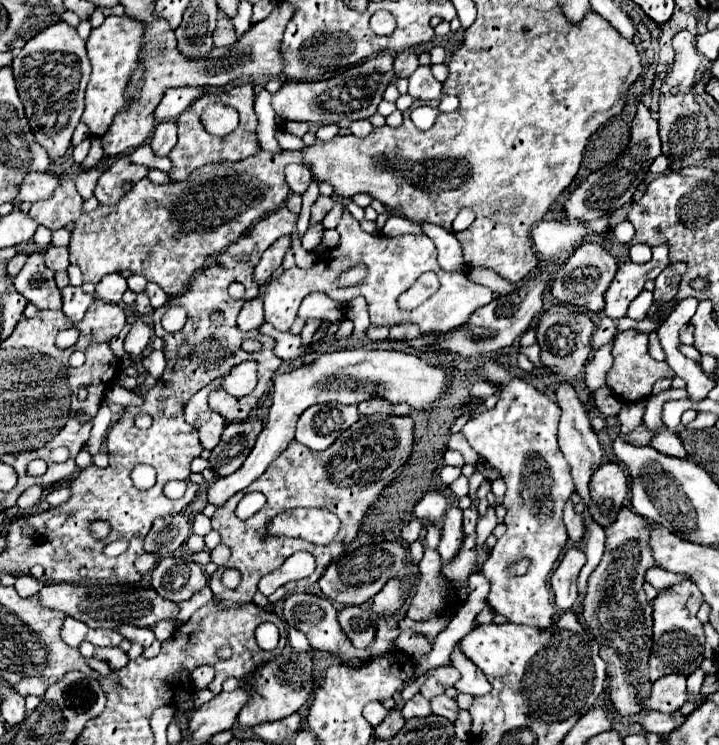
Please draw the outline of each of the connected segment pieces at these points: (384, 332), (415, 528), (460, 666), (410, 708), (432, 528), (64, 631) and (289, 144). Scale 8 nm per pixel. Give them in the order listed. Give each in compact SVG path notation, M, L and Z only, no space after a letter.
M369 326L367 328L367 336L369 336L369 340L375 340L375 342L381 342L381 340L387 340L387 336L389 336L389 328L387 326Z
M414 519L405 526L403 526L403 530L401 530L401 538L405 540L405 542L415 542L417 538L419 538L419 532L421 532L423 528L423 524Z
M459 644L451 652L451 664L461 672L461 678L455 684L457 692L465 692L465 694L471 694L471 696L489 692L489 682L485 680L485 674L461 652Z
M415 694L413 700L405 702L403 710L401 710L403 718L415 718L415 716L429 716L431 714L431 708L429 708L429 702L421 696L421 694Z
M427 524L425 530L427 530L425 546L429 546L429 548L437 548L437 544L439 544L439 540L441 540L441 528L439 528L439 524Z
M67 618L67 620L63 622L63 628L61 628L61 638L63 638L63 642L69 644L69 646L79 646L79 644L85 640L87 630L89 630L89 628L87 628L83 622Z
M279 128L275 130L275 138L277 138L277 142L279 142L279 146L283 150L301 150L305 146L301 138L297 138L297 136L293 136L293 134L285 132L285 130L279 130Z

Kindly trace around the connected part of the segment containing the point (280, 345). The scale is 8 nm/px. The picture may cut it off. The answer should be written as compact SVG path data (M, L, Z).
M267 322L259 327L259 331L264 335L274 337L276 340L275 354L277 354L277 358L281 358L281 360L293 362L293 360L303 358L305 354L311 352L309 346L303 346L301 336L297 336L297 334L291 334L291 332L280 332L275 330L275 328Z

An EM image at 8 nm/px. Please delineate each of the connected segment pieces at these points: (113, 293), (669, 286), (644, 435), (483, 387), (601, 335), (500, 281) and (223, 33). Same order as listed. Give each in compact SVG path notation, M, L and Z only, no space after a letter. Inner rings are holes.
M115 272L115 274L105 276L105 278L97 284L95 298L103 300L103 302L109 302L109 304L119 304L119 302L121 302L121 296L125 294L125 290L127 289L127 280L125 280L121 274Z
M677 262L677 264L669 264L669 266L657 276L657 280L655 280L655 290L653 290L653 306L651 306L649 312L647 312L649 318L655 318L657 312L675 298L677 288L679 288L679 280L681 280L681 276L685 274L685 270L687 270L687 264Z
M642 423L625 437L625 440L633 445L650 445L653 434Z
M479 380L479 382L475 382L475 386L471 388L471 396L485 400L487 396L497 394L497 390L499 390L497 384L493 384L493 382L489 382L489 380Z
M603 316L601 322L599 322L599 326L597 326L597 330L595 330L595 334L593 334L593 348L597 350L597 348L601 348L603 344L611 342L615 334L617 334L617 330L615 330L615 322L613 322L611 318Z
M477 266L477 268L469 268L467 270L467 276L473 280L473 282L479 282L483 286L489 286L493 292L497 294L509 294L509 292L515 292L515 284L507 282L505 278L501 278L497 272L489 270L489 268L483 268L483 266Z
M219 18L217 28L213 32L213 42L215 46L233 46L237 42L237 34L233 30L233 22L229 18Z

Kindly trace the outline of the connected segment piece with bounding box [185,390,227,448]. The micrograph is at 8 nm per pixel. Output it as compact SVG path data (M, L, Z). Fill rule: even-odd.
M197 392L187 404L185 404L185 420L199 432L199 440L203 448L215 448L221 440L221 432L227 424L227 420L213 412L207 406L207 392Z

